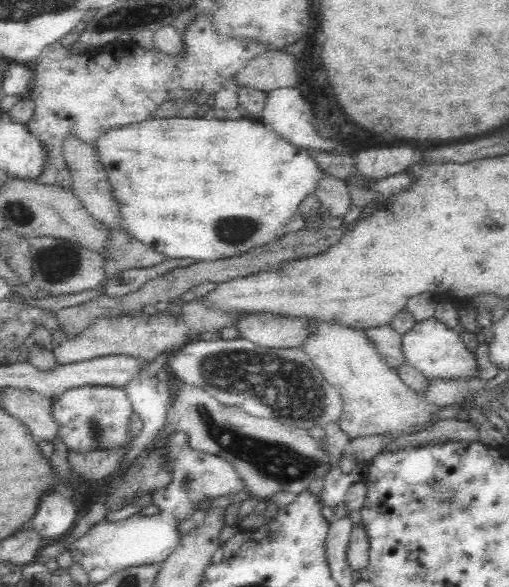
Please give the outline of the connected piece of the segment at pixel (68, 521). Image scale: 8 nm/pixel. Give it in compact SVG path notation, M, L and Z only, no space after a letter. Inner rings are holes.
M49 496L45 504L41 504L41 512L33 518L33 526L44 543L58 541L69 536L77 520L77 506L71 498L65 496Z

